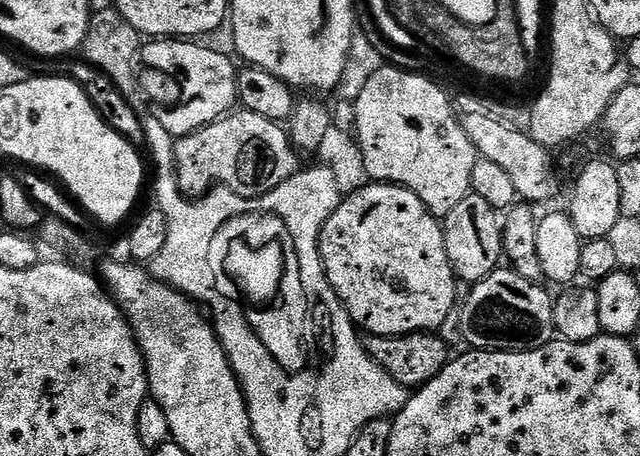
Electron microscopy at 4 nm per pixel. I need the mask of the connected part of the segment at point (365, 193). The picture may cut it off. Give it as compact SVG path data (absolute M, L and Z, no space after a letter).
M375 182L367 185L371 186L363 186L360 190L353 191L348 198L346 195L340 201L339 207L333 212L333 216L329 216L329 220L319 232L319 255L323 261L329 284L334 288L335 295L343 301L347 315L360 331L377 336L399 336L401 334L438 331L439 327L445 323L445 318L450 310L457 306L457 277L451 267L451 260L446 254L446 242L443 239L444 227L441 225L440 219L428 212L425 204L421 204L419 197L406 190L404 186L396 186L390 182Z

